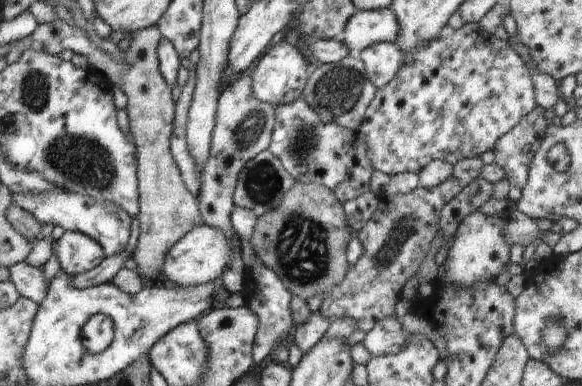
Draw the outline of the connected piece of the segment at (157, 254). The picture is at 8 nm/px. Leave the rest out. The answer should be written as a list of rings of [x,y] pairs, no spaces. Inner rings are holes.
[[[57,18],[56,20],[40,24],[33,33],[27,38],[30,40],[30,48],[37,52],[46,52],[52,55],[64,55],[66,51],[73,51],[77,54],[87,56],[89,66],[92,70],[97,70],[107,78],[107,82],[117,85],[127,95],[128,101],[126,111],[128,114],[128,121],[130,124],[130,136],[134,140],[136,146],[136,163],[138,176],[138,193],[140,211],[138,214],[140,224],[140,234],[138,244],[135,246],[132,258],[137,264],[135,272],[141,278],[149,278],[154,283],[162,282],[163,274],[162,268],[165,264],[165,259],[169,249],[190,230],[196,226],[204,224],[201,218],[198,199],[185,186],[177,163],[171,154],[170,138],[172,135],[172,122],[174,117],[174,106],[176,102],[171,97],[171,88],[161,76],[158,56],[156,53],[159,41],[162,39],[159,29],[155,26],[141,29],[132,34],[134,40],[130,44],[128,51],[125,51],[125,58],[119,63],[113,62],[109,53],[103,49],[96,47],[86,36],[85,32],[75,26],[70,26],[67,22]]]

